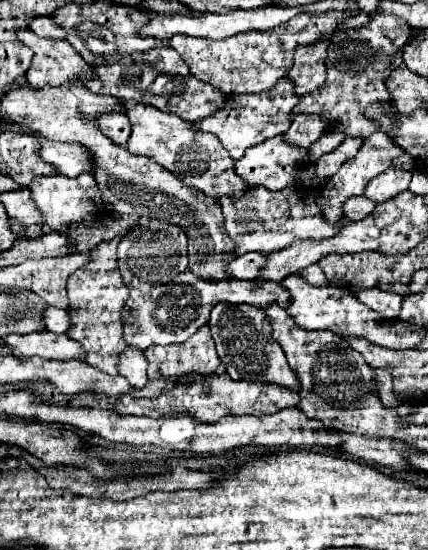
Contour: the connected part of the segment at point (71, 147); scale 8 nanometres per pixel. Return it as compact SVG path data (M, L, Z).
M40 139L40 157L66 177L80 175L82 171L92 171L90 151L86 151L86 147L82 147L80 143Z

